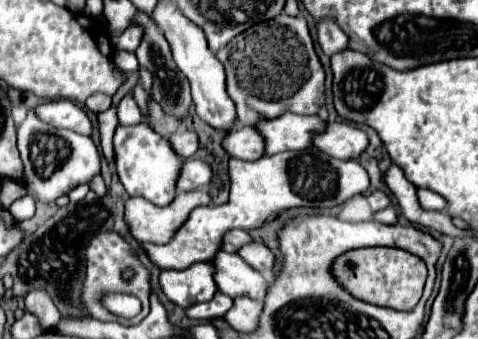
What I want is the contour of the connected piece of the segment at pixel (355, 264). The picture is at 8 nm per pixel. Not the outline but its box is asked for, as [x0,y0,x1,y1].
[332,248,426,310]

